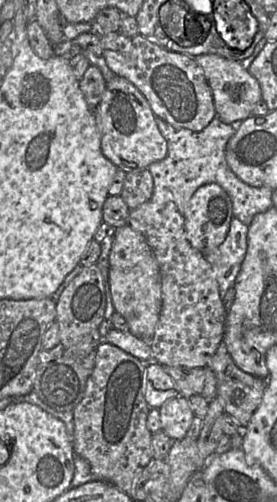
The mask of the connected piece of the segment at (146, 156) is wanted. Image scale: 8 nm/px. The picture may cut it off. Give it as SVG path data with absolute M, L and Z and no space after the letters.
M115 75L106 83L95 116L103 155L124 172L146 169L167 156L167 141L159 131L156 116L144 95L127 79Z

